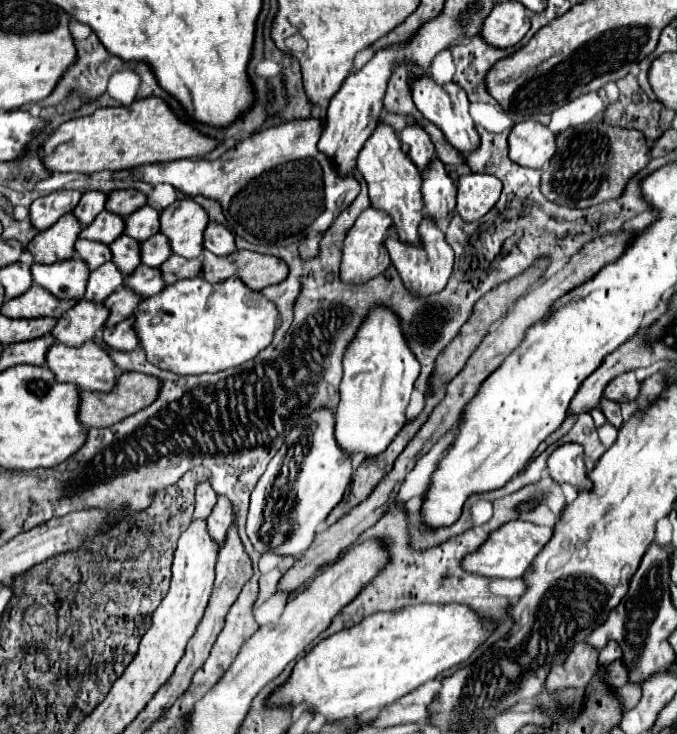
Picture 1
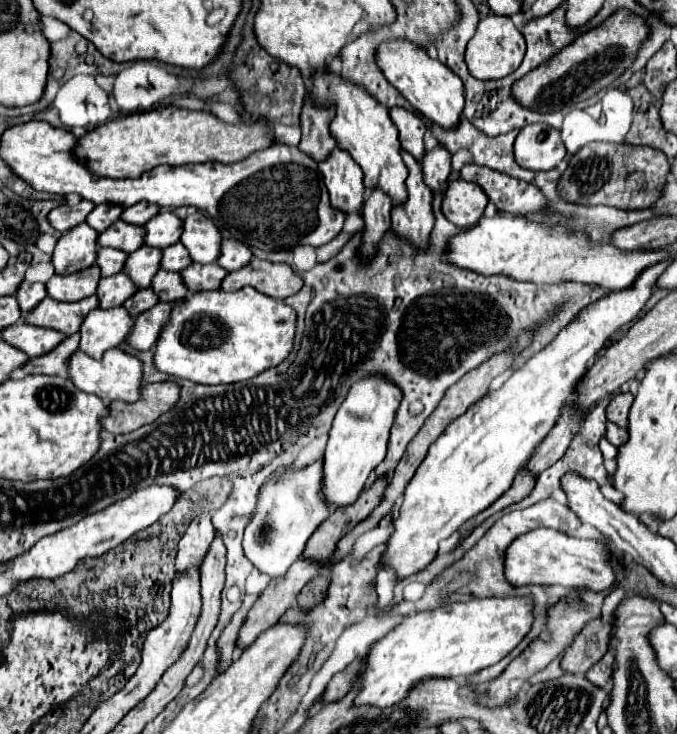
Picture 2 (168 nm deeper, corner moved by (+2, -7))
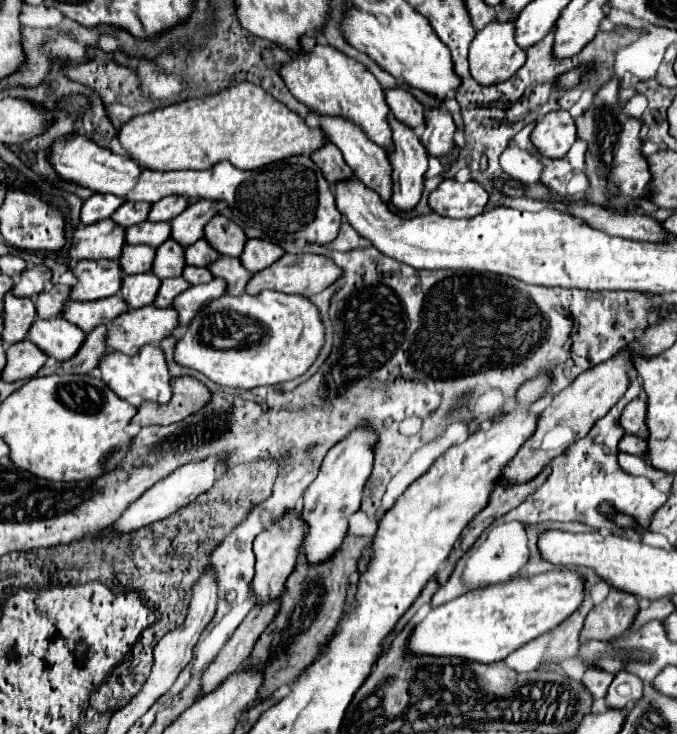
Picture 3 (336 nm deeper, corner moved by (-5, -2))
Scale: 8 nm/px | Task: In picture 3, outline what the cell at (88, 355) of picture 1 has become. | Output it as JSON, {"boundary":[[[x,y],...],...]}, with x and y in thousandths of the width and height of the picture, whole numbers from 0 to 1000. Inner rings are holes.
{"boundary":[[[220,469],[220,471],[208,474],[208,480],[202,485],[188,485],[182,480],[164,480],[155,485],[155,490],[149,490],[146,504],[149,504],[149,515],[155,518],[155,523],[161,523],[161,529],[167,529],[167,534],[173,534],[173,540],[179,540],[179,542],[208,537],[214,545],[247,550],[256,540],[256,531],[253,531],[256,512],[250,510],[244,482],[235,471]]]}

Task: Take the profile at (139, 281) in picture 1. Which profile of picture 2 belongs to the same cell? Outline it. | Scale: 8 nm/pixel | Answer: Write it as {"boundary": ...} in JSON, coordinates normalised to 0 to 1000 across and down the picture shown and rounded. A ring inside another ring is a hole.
{"boundary":[[[233,369],[225,380],[225,396],[233,402],[236,410],[263,410],[269,407],[278,394],[275,388],[269,388],[269,377],[266,372],[251,372],[251,369]]]}

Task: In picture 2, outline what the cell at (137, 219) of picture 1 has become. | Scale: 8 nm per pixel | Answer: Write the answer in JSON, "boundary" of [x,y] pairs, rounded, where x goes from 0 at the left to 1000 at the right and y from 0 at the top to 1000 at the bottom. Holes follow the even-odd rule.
{"boundary":[[[242,287],[242,290],[233,290],[230,296],[225,296],[213,307],[213,315],[216,315],[213,334],[242,339],[245,334],[254,334],[257,328],[263,328],[263,323],[269,317],[269,298],[263,298],[251,287]]]}

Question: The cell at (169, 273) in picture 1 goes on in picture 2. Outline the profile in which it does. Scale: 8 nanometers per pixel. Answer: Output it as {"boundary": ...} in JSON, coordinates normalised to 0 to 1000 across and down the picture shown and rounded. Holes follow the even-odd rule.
{"boundary":[[[281,358],[275,366],[266,369],[278,396],[287,394],[298,394],[298,396],[310,396],[310,394],[322,394],[322,386],[328,383],[328,377],[337,369],[322,364],[319,358],[307,358],[307,361],[292,361],[292,358]]]}

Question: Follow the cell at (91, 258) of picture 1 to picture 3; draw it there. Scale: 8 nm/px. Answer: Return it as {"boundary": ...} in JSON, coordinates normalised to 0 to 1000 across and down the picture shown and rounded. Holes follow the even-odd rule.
{"boundary":[[[185,335],[185,343],[176,351],[176,360],[185,373],[211,373],[223,371],[229,351],[229,338],[220,335]]]}

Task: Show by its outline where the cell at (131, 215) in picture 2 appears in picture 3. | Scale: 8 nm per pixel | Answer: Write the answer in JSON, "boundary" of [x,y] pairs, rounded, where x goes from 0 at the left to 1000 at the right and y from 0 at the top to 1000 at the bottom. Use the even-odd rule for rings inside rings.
{"boundary":[[[247,267],[247,270],[235,272],[232,278],[226,278],[226,283],[220,289],[220,300],[223,302],[250,302],[258,294],[264,294],[279,278],[282,278],[279,267]]]}

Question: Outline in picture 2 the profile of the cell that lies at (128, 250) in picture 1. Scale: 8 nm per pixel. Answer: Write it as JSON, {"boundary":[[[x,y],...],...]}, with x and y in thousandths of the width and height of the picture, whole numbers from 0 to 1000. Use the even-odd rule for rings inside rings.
{"boundary":[[[207,337],[204,342],[192,345],[183,356],[183,369],[189,372],[189,377],[198,383],[201,391],[213,394],[222,391],[222,383],[227,377],[227,372],[233,369],[233,356],[236,356],[239,345],[230,337]]]}

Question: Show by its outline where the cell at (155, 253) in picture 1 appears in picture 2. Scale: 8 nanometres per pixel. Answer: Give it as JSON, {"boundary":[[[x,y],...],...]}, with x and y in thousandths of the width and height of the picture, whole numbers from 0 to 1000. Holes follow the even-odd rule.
{"boundary":[[[257,331],[245,339],[239,339],[239,356],[236,356],[236,366],[245,369],[269,369],[275,366],[275,361],[281,361],[281,347],[275,345],[275,337],[269,331]]]}

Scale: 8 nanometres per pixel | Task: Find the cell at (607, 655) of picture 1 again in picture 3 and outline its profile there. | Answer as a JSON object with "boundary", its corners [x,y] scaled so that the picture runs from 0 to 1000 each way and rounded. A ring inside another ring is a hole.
{"boundary":[[[870,910],[861,918],[861,935],[873,943],[876,954],[894,951],[897,937],[900,937],[903,929],[905,929],[905,918],[900,918],[900,916],[882,916],[882,910]]]}

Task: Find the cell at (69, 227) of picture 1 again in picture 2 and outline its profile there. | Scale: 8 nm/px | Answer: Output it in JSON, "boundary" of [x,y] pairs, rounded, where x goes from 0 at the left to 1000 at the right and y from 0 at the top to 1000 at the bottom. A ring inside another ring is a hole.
{"boundary":[[[121,304],[92,317],[77,345],[77,361],[86,375],[103,375],[136,364],[142,356],[142,323],[145,317],[133,307]]]}

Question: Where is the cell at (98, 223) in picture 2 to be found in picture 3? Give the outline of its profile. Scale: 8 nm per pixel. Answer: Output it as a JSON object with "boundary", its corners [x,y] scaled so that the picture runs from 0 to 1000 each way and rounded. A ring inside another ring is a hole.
{"boundary":[[[185,275],[164,297],[173,300],[173,305],[179,305],[182,311],[194,311],[199,305],[208,305],[217,300],[223,286],[223,278],[214,275]]]}

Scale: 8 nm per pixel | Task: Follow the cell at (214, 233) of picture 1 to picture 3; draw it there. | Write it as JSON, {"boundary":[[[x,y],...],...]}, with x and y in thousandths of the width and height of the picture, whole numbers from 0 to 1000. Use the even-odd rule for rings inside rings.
{"boundary":[[[371,324],[362,332],[362,343],[356,346],[356,357],[362,360],[365,368],[386,371],[388,365],[394,365],[403,357],[409,357],[418,346],[421,346],[421,341],[406,330]]]}

